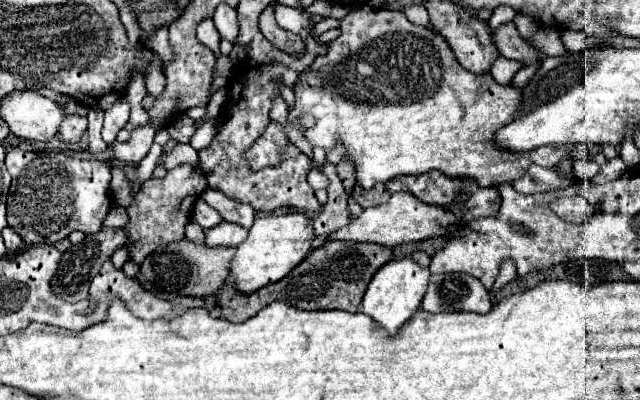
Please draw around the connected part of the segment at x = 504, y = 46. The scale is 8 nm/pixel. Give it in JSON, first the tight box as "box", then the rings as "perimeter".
{"box":[492,23,540,67],"perimeter":[[[506,23],[506,25],[500,25],[498,31],[492,33],[494,37],[494,43],[498,45],[500,53],[506,57],[506,59],[514,59],[518,63],[522,63],[524,67],[528,65],[534,65],[540,61],[540,55],[534,47],[530,47],[516,31],[514,23]]]}

